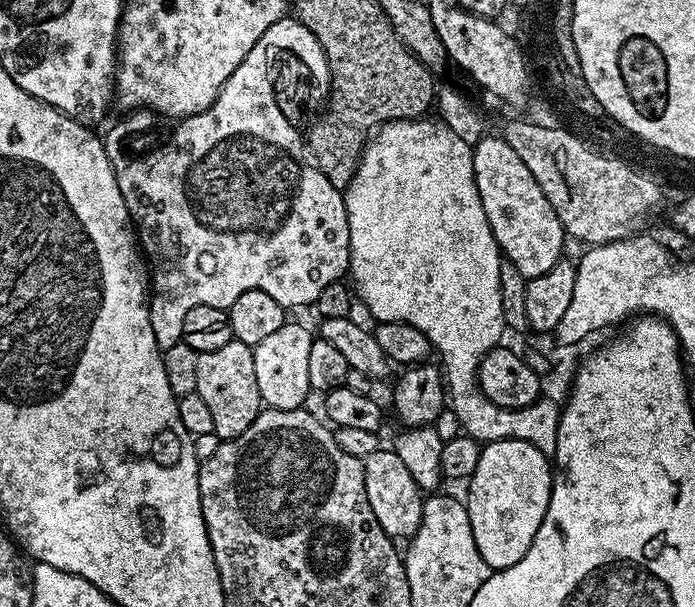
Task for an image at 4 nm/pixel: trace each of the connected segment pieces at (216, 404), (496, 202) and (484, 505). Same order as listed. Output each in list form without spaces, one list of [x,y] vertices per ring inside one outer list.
[[[232,339],[219,350],[198,352],[196,393],[206,401],[206,407],[214,421],[214,432],[218,434],[220,441],[238,438],[238,434],[242,434],[242,430],[246,430],[262,410],[252,349],[253,345]]]
[[[485,135],[474,145],[472,157],[478,198],[482,198],[482,210],[486,210],[490,230],[503,259],[518,266],[526,278],[546,274],[546,270],[565,255],[566,233],[562,222],[558,222],[558,214],[554,214],[554,206],[550,206],[546,194],[542,194],[542,186],[534,182],[534,174],[530,174],[526,162],[518,158],[503,135]]]
[[[499,440],[481,447],[478,466],[466,484],[466,503],[478,554],[482,554],[489,569],[514,566],[530,550],[530,542],[534,542],[534,534],[538,534],[538,526],[546,518],[553,471],[549,457],[530,446],[530,442]]]

